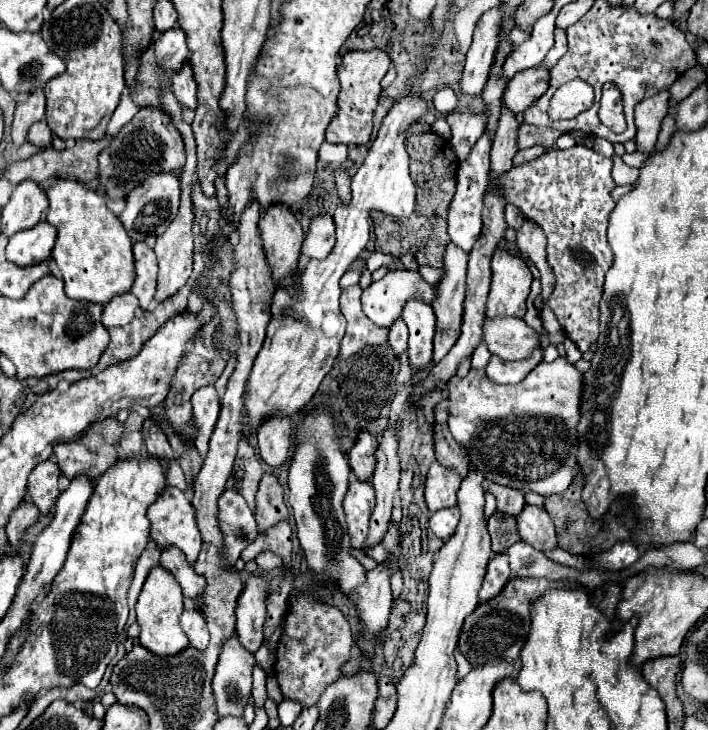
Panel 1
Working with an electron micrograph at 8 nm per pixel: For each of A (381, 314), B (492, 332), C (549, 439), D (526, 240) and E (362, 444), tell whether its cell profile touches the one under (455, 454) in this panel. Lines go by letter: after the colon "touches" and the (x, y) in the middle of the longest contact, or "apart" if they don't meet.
A: apart
B: apart
C: touches (453, 435)
D: apart
E: apart

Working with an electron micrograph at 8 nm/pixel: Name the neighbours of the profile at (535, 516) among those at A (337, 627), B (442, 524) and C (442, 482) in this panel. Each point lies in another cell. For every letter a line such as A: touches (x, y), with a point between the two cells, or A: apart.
A: apart
B: apart
C: apart

